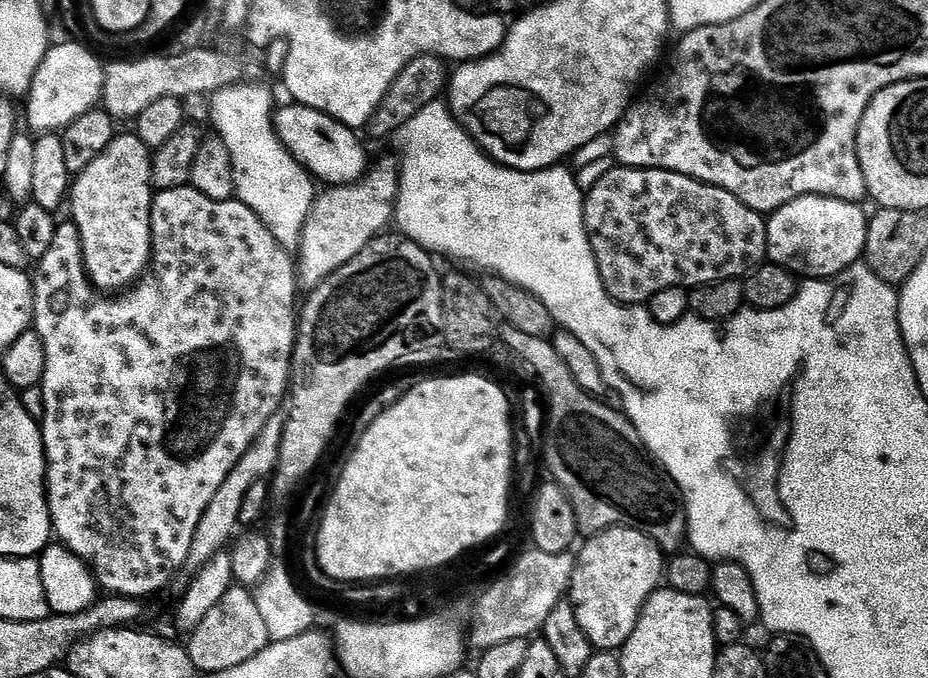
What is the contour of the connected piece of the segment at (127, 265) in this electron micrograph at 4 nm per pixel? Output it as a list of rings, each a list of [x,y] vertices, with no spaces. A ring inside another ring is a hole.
[[[117,134],[70,185],[70,220],[80,236],[88,278],[101,293],[131,289],[149,271],[154,199],[152,158],[153,153],[137,136]]]

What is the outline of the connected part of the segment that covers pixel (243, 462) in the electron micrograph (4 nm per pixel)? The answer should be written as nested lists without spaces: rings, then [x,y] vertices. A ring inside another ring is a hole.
[[[280,418],[268,420],[260,437],[249,446],[244,457],[234,466],[234,470],[230,470],[226,482],[218,486],[218,494],[210,498],[210,506],[202,514],[202,522],[198,522],[198,530],[194,534],[194,542],[188,555],[188,564],[191,567],[194,566],[193,569],[203,568],[233,539],[232,531],[240,524],[239,511],[242,510],[243,502],[246,501],[246,494],[250,493],[251,487],[256,483],[271,477],[277,471],[280,463],[280,443],[283,440],[284,420]]]

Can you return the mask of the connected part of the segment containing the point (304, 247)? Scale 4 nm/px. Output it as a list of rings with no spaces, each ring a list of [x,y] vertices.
[[[380,160],[377,164],[375,161],[355,184],[328,186],[317,195],[300,235],[298,249],[298,280],[303,287],[305,284],[305,289],[317,288],[327,276],[346,266],[350,258],[381,235],[388,223],[393,223],[399,186],[397,161]]]

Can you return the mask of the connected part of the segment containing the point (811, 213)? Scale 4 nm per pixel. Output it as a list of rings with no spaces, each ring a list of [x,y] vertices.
[[[799,196],[797,200],[791,200],[788,204],[783,204],[781,208],[776,209],[767,217],[766,223],[768,225],[768,254],[767,259],[774,264],[782,264],[785,268],[791,270],[793,273],[801,274],[800,272],[808,272],[804,274],[811,274],[816,278],[831,278],[842,270],[849,268],[851,264],[857,263],[864,256],[864,247],[866,246],[866,238],[868,237],[868,221],[870,219],[869,213],[863,212],[860,209],[859,203],[851,200],[838,200],[835,196]]]

